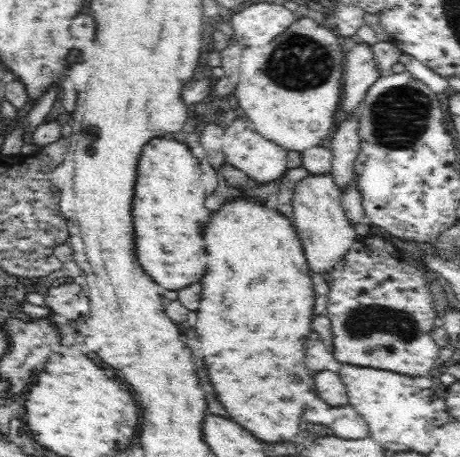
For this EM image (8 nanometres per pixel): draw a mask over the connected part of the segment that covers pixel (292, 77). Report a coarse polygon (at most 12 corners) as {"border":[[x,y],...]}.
{"border":[[297,18],[242,45],[232,94],[285,150],[326,144],[345,52]]}

